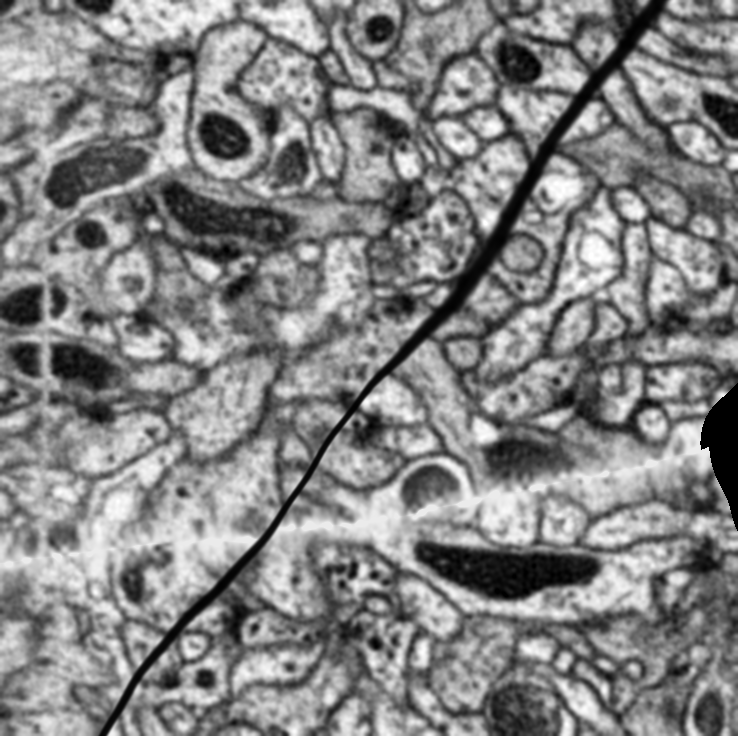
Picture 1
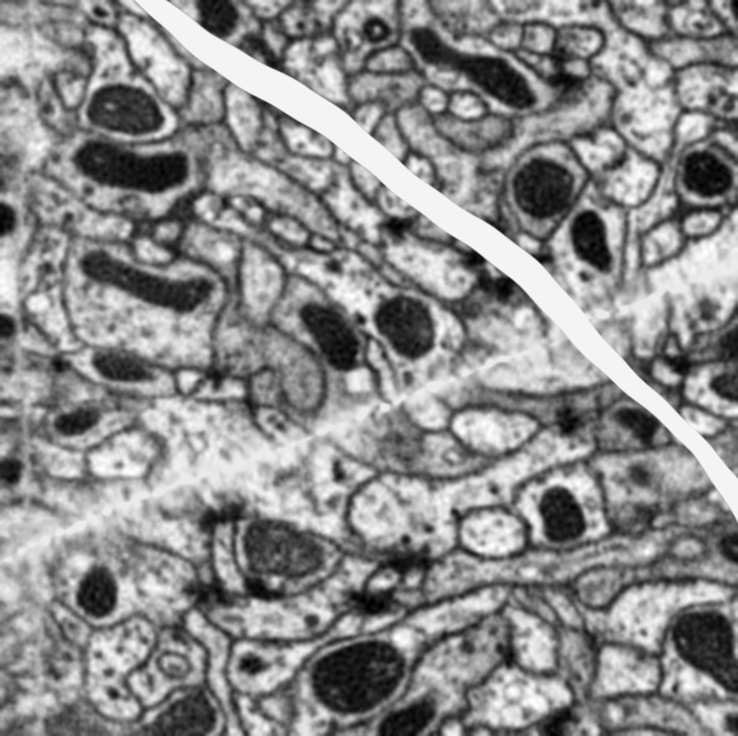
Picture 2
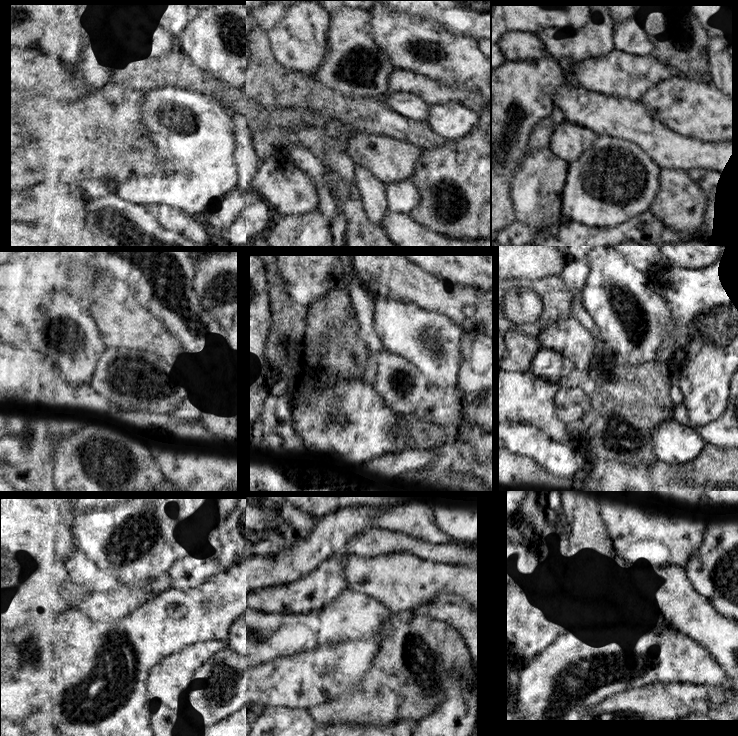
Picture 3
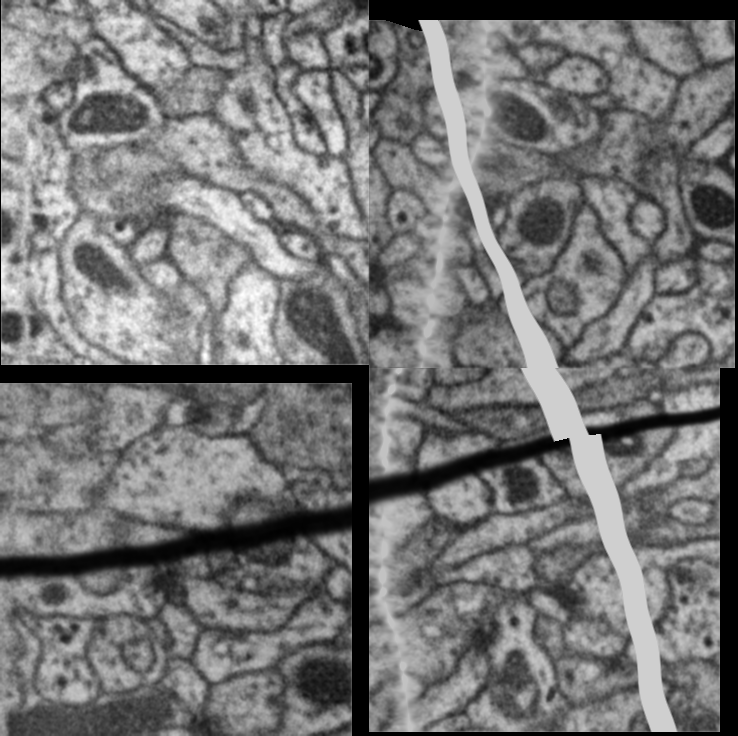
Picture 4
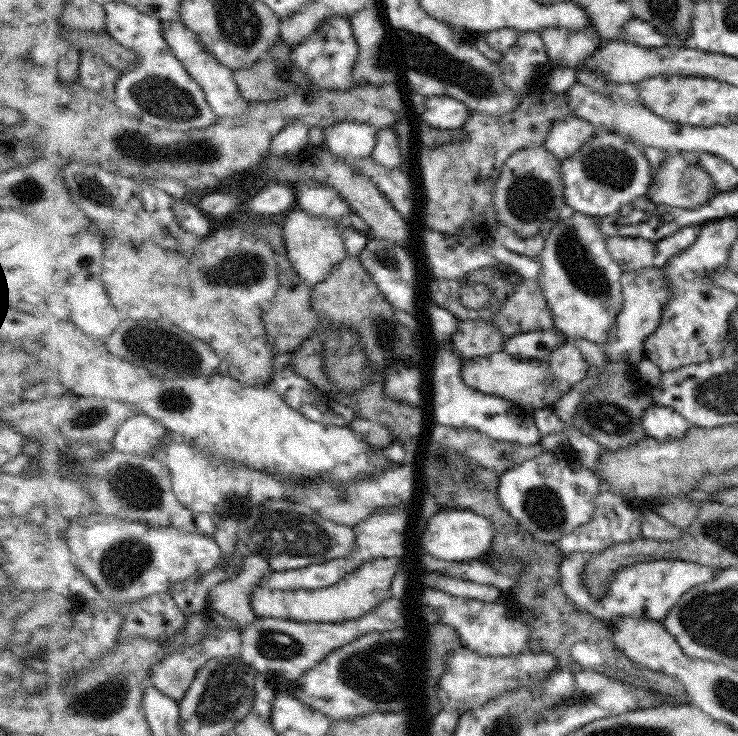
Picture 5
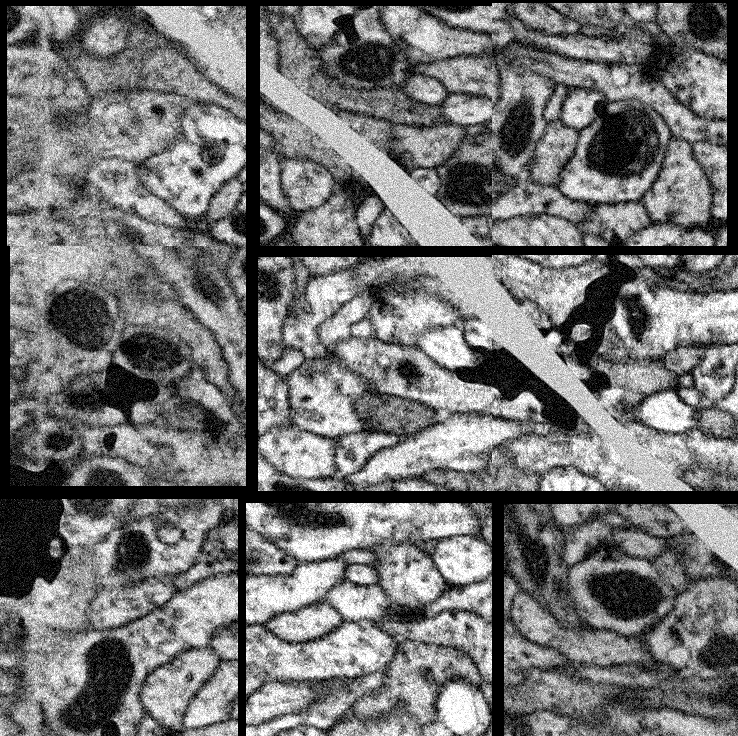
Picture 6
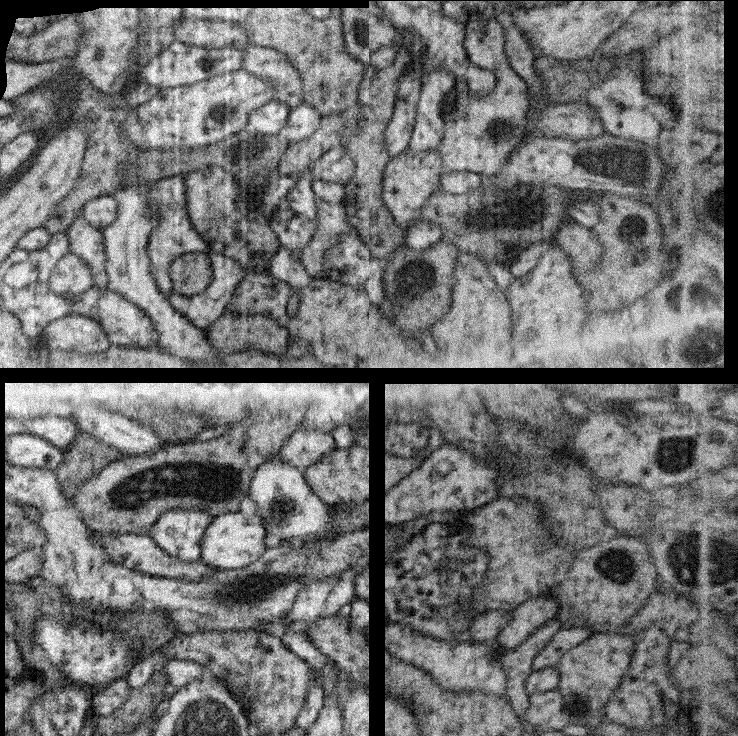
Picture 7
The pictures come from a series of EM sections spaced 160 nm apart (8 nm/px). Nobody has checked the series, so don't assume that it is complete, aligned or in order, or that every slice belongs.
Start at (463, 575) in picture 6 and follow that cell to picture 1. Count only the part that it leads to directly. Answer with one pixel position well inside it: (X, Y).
(511, 517)

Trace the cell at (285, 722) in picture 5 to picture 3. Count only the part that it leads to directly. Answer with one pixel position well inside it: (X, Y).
(281, 734)

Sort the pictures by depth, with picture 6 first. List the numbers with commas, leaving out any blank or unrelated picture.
6, 3, 5, 2, 4, 7, 1

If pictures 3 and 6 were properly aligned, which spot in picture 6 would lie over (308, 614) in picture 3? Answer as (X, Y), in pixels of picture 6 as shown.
(315, 640)

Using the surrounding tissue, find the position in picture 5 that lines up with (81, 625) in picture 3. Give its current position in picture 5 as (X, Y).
(90, 631)

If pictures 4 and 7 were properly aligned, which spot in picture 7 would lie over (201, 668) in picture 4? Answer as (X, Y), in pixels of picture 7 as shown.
(506, 680)

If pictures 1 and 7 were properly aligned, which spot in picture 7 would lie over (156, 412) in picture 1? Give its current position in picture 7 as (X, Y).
(591, 420)

